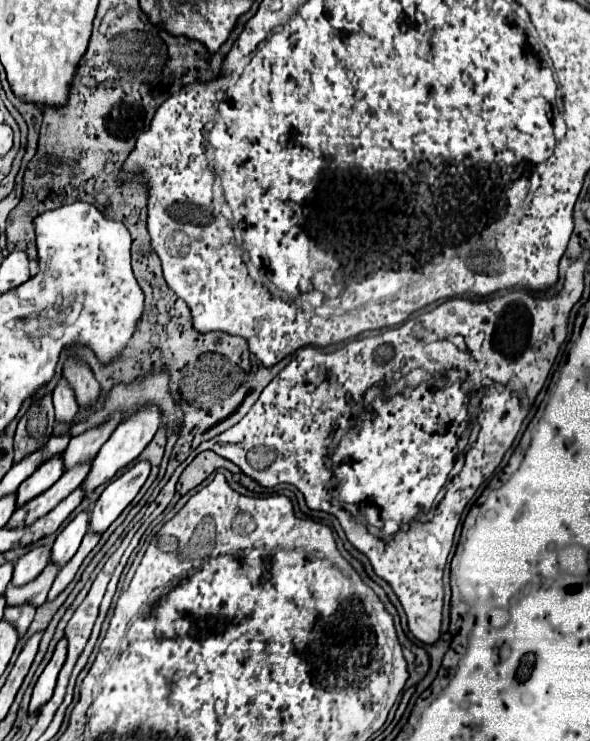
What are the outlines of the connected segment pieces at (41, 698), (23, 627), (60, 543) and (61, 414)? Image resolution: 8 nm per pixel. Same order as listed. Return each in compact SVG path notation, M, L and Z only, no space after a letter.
M61 638L57 642L57 648L53 652L53 658L49 660L49 664L45 666L43 674L39 676L35 688L33 688L33 696L31 696L31 704L29 704L29 714L33 716L33 708L37 708L37 704L45 704L45 700L49 700L49 696L53 696L53 688L57 682L57 674L63 666L67 658L67 638Z
M19 604L19 606L7 606L5 608L5 618L9 618L9 622L15 624L19 636L25 636L33 616L35 616L33 604Z
M83 510L57 536L57 540L53 544L51 560L57 562L59 566L67 564L73 558L73 554L77 552L87 530L89 530L89 510Z
M59 378L57 386L53 390L53 404L55 404L55 418L71 424L77 414L77 400L75 400L73 388L69 386L69 382L65 378Z

